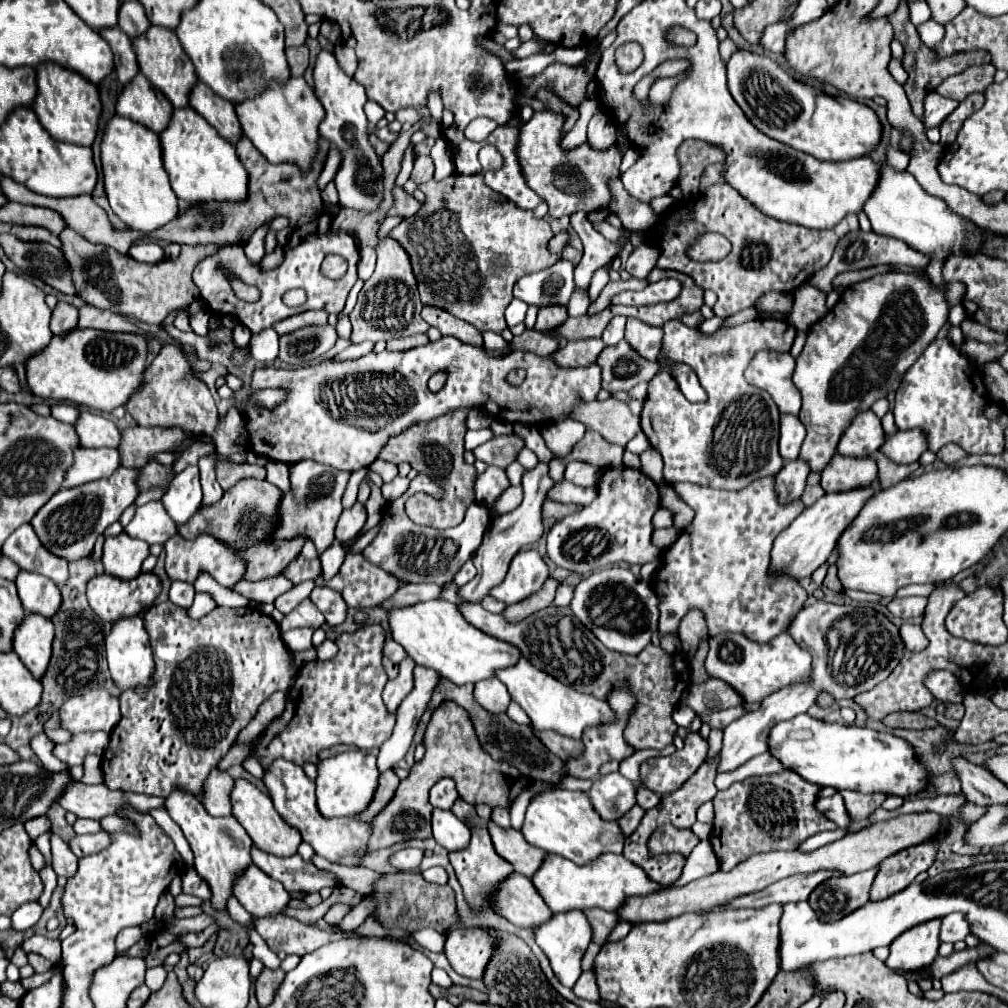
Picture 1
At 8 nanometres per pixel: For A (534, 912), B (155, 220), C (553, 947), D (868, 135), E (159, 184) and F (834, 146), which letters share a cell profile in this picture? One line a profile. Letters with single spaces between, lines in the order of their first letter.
A
B E
C
D F

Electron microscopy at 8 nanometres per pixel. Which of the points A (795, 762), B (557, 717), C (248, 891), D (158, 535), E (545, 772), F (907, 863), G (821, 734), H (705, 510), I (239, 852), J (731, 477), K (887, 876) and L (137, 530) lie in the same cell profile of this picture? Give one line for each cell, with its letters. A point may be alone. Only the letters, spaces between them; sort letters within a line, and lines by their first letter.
A G
B
C
D L
E
F K
H
I
J

